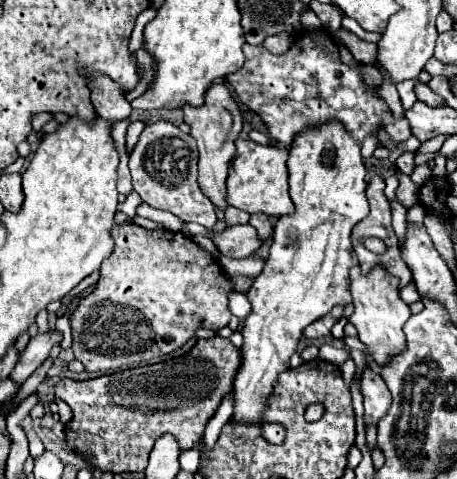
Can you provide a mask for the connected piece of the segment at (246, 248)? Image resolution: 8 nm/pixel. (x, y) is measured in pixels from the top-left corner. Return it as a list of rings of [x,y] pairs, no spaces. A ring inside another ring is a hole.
[[[187,223],[187,229],[191,233],[199,233],[203,237],[209,237],[221,253],[235,253],[235,259],[243,259],[253,255],[261,247],[261,239],[257,239],[257,231],[249,223],[245,225],[229,225],[223,231],[213,231],[197,223]]]

